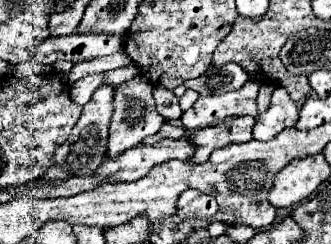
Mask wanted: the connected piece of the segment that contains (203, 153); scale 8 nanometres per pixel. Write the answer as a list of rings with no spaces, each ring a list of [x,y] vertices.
[[[241,116],[241,118],[231,118],[225,120],[217,126],[207,126],[199,128],[189,136],[189,142],[195,146],[195,152],[191,154],[189,162],[203,162],[207,156],[211,156],[213,150],[223,148],[227,144],[241,144],[249,142],[253,138],[251,130],[255,126],[255,118],[251,116]]]

